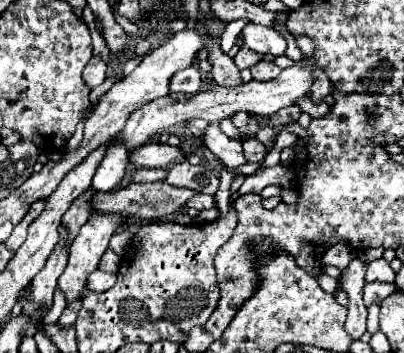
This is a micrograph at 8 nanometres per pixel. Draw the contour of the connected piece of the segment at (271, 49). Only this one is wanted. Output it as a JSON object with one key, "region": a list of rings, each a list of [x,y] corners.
{"region":[[[248,22],[242,28],[238,40],[242,42],[242,46],[252,48],[260,54],[278,56],[284,54],[286,50],[286,40],[274,28],[264,28],[262,24],[254,24],[254,22]]]}

